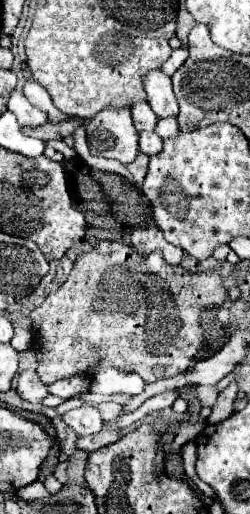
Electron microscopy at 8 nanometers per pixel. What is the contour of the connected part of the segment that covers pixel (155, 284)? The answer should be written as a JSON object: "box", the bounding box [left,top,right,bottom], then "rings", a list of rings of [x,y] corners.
{"box":[30,240,226,384],"rings":[[[102,240],[98,242],[96,248],[92,248],[90,252],[84,252],[76,258],[74,262],[74,268],[68,276],[68,280],[56,290],[52,292],[50,296],[46,296],[46,300],[34,308],[30,312],[30,320],[32,320],[32,332],[34,332],[34,344],[32,350],[36,352],[36,358],[38,358],[38,374],[42,378],[44,384],[54,384],[56,380],[60,378],[68,378],[72,374],[80,374],[80,376],[92,376],[96,374],[98,370],[102,368],[108,368],[108,366],[114,366],[118,370],[126,370],[126,372],[136,372],[140,374],[146,382],[156,382],[156,380],[162,380],[162,378],[170,378],[170,376],[176,376],[180,372],[186,372],[190,362],[194,360],[194,356],[202,350],[204,342],[206,342],[206,332],[202,328],[202,314],[204,310],[214,310],[218,306],[222,306],[226,300],[226,288],[224,288],[224,282],[222,282],[222,276],[218,270],[208,270],[208,272],[188,272],[186,268],[182,266],[168,266],[160,254],[152,254],[150,256],[142,256],[138,254],[130,244],[124,244],[124,242],[112,242],[112,240]]]}

